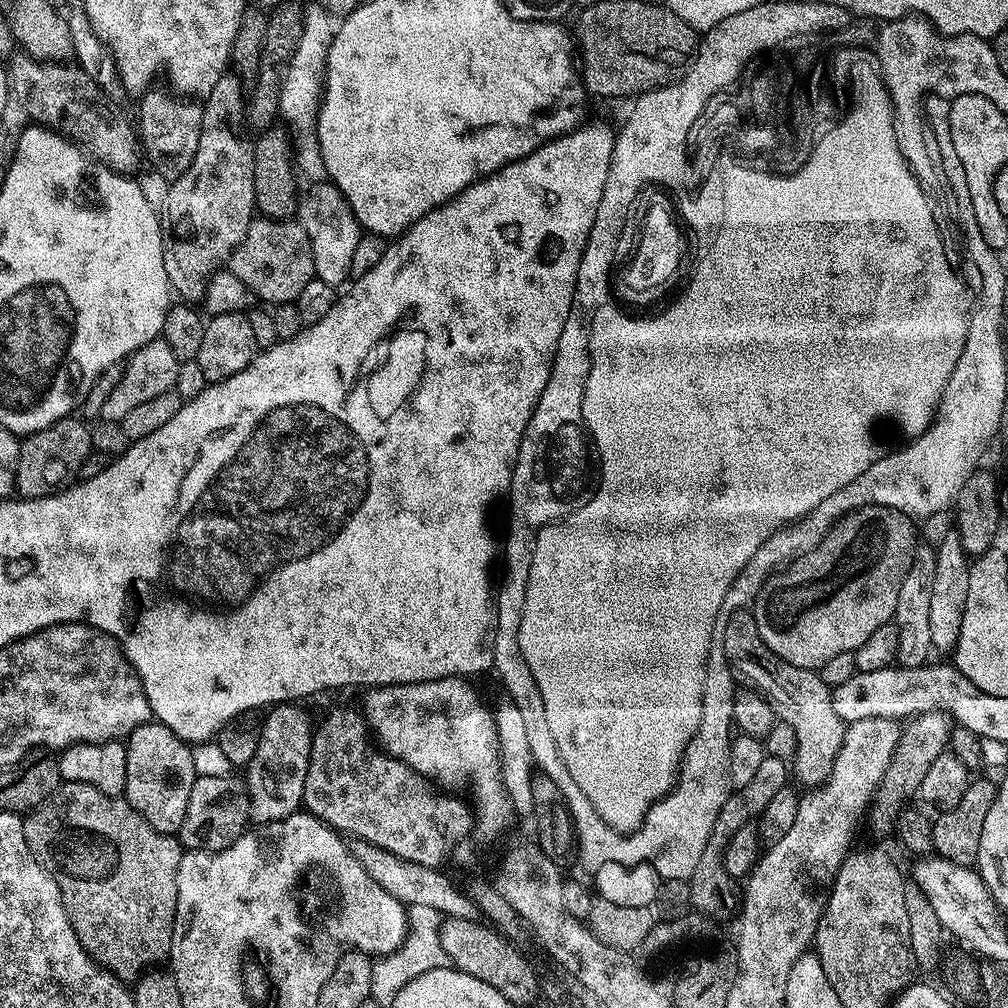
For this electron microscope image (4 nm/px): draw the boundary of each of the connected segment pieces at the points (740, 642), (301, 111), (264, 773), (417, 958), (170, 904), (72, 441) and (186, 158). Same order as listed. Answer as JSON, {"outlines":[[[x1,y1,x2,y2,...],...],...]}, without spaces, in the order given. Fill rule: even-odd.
{"outlines":[[[739,608,736,612,731,612,727,619,726,628,723,631,723,645,726,658,733,669,741,677,744,675,748,679,745,681,768,701,768,705,775,710,777,717,794,729,794,734,798,737,798,746,794,757,795,779,797,776,798,779,805,780,808,786,823,784,832,768,832,762,842,746,846,727,844,721,838,718,838,714,834,714,832,688,822,682,816,670,790,666,790,662,778,658,778,654,774,654,774,650,770,650,770,646,766,646,766,642,762,642,762,634,758,634,758,622,748,608]],[[306,4,303,11,303,34,298,48,285,72,279,113,288,121,294,122,300,130,296,140,299,169,307,176,306,180,316,182,321,179,323,164,319,158,319,135,316,133,317,121,314,111,323,103,324,87,327,84,328,46,336,35,333,17,323,4],[311,110,313,110,311,114]],[[296,702,278,704,267,709,263,717,262,734,258,738,258,750,246,766,248,786,248,814,253,825,278,822,294,815,304,803,306,770,312,753,314,724]],[[409,905,406,910,409,928,395,951,385,953,375,959,371,968,371,997,379,1001,382,1006,389,1005,393,998,419,974,428,973,430,970,445,968,449,965,446,952,441,946,440,912,430,906]],[[67,782,61,783,46,803,27,813,23,822,26,842,34,858,51,874,54,882,58,882,66,918,70,918,78,942,82,942,95,964,121,982,132,982,171,957,178,906,178,866,182,855,182,845,176,836,154,830,154,826,121,797,102,794,102,790,94,790,94,786]],[[75,415,46,426,20,440,20,457,16,467,16,492,21,497,55,496,77,479,80,467,94,451,91,427]],[[149,90,139,97,138,135,147,163,148,160,152,163,153,170,164,182,171,182,186,174,186,170,190,170,190,162,194,162,194,154,198,154,198,138,204,109,191,99,177,98,171,91,156,91]]]}

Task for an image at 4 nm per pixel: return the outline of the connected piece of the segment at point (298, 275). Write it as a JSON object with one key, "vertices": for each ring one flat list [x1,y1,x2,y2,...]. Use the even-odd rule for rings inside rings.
{"vertices":[[273,218,253,219,250,230,246,230,246,238,232,252,230,270,238,278,242,278,242,282,257,301,263,302,268,306,295,302,298,294,302,294,302,289,306,287,306,282,313,280,316,275,312,247,308,241,306,230,292,218,282,220]]}

